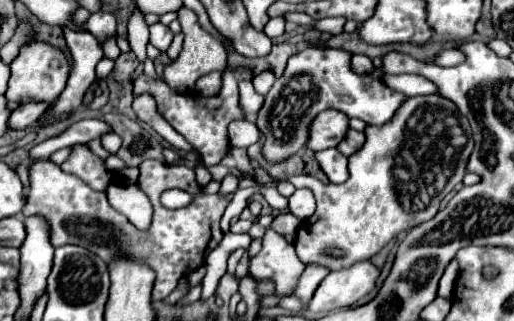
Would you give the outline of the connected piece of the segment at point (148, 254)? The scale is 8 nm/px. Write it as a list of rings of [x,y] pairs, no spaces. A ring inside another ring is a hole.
[[[147,159],[139,165],[139,187],[147,193],[149,201],[153,203],[153,221],[147,231],[139,231],[129,223],[125,215],[115,211],[105,193],[91,191],[79,177],[61,171],[53,161],[35,161],[29,167],[29,199],[23,209],[23,217],[39,215],[49,225],[49,237],[51,245],[79,245],[87,247],[89,251],[97,253],[105,263],[115,259],[117,255],[131,255],[141,263],[147,263],[155,273],[155,285],[153,285],[153,301],[163,301],[175,287],[177,281],[197,267],[201,267],[207,259],[207,255],[219,245],[223,239],[223,231],[219,227],[221,215],[231,201],[233,195],[221,197],[217,195],[201,195],[201,187],[195,183],[195,171],[185,165],[165,165],[155,159]],[[167,189],[183,189],[191,193],[195,199],[185,209],[165,209],[159,201],[161,193]]]

